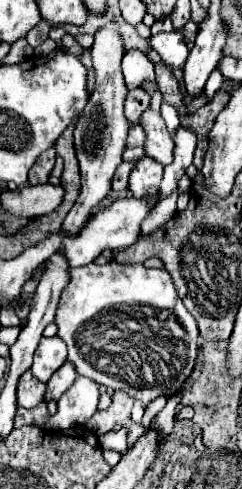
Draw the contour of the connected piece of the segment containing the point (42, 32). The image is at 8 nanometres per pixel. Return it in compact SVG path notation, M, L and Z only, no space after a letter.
M40 21L40 25L36 25L32 31L28 31L28 35L26 35L26 41L32 45L32 47L38 47L42 41L46 41L48 39L48 33L50 33L50 23L46 23L46 21Z

